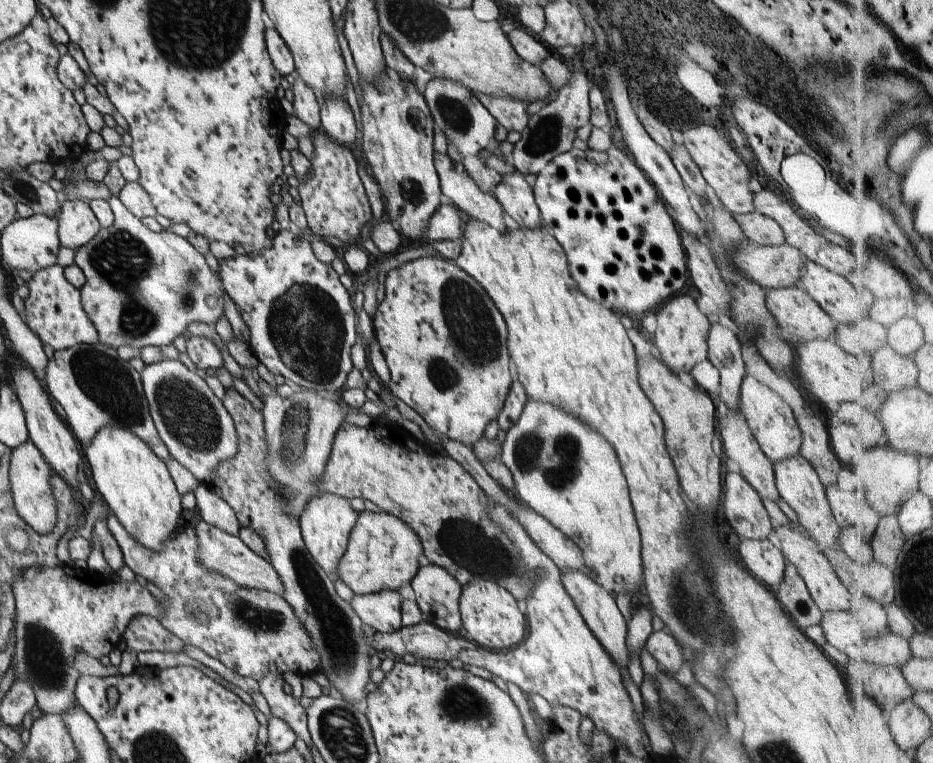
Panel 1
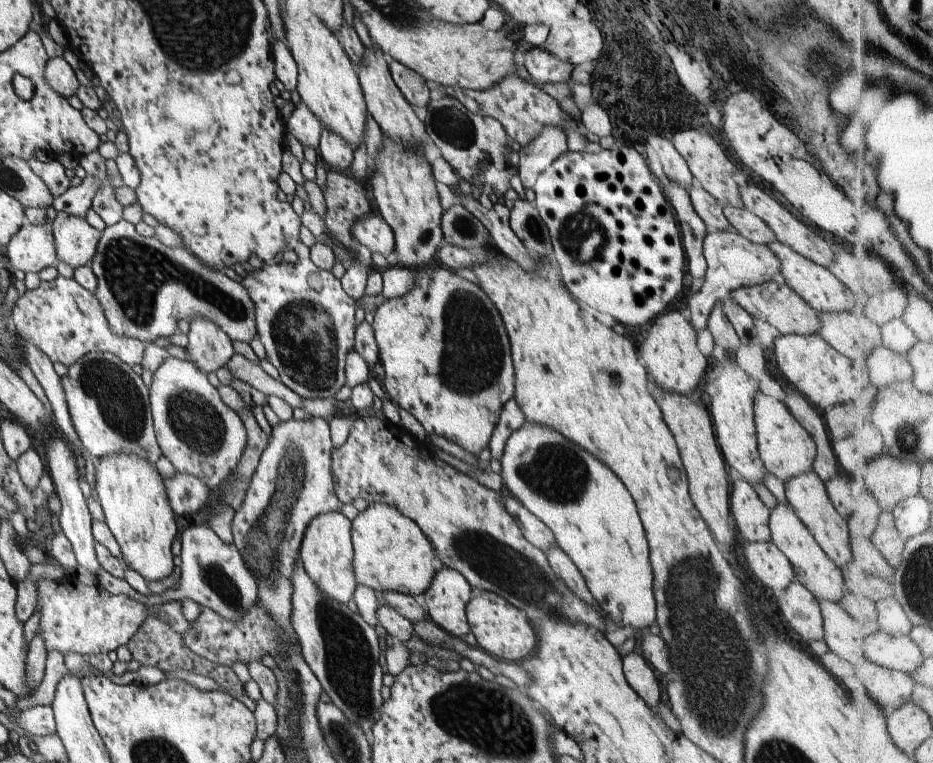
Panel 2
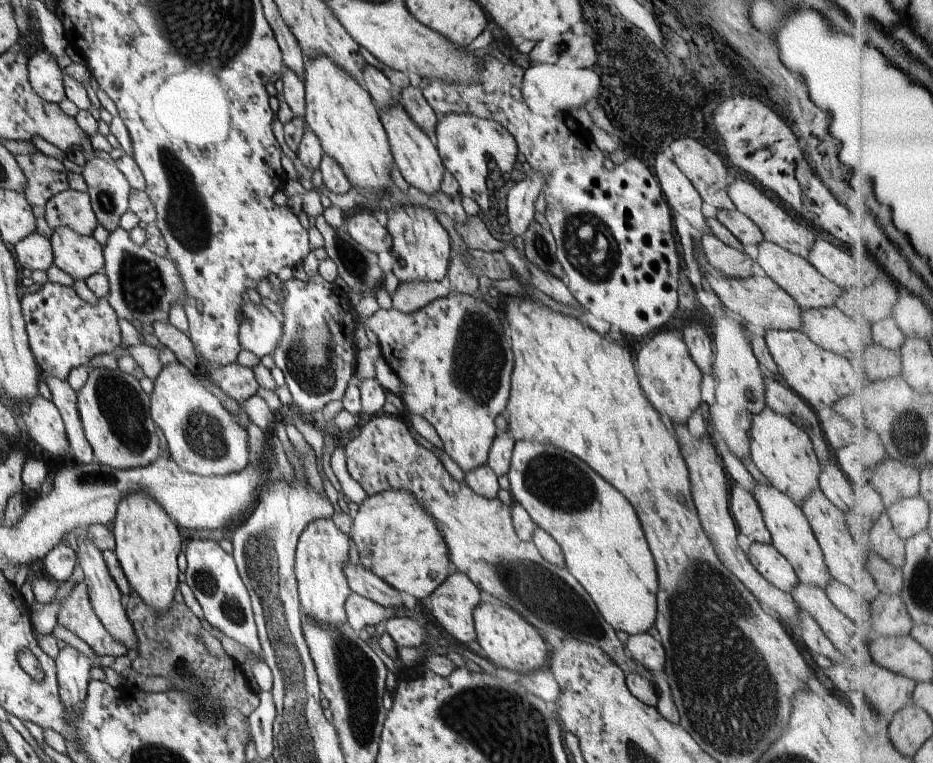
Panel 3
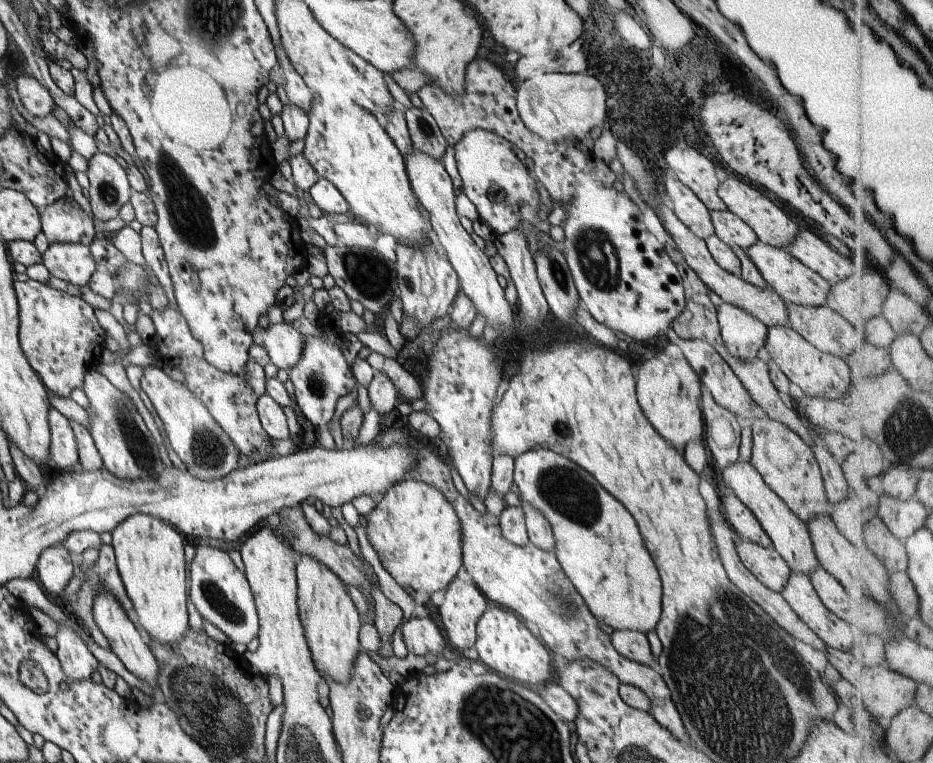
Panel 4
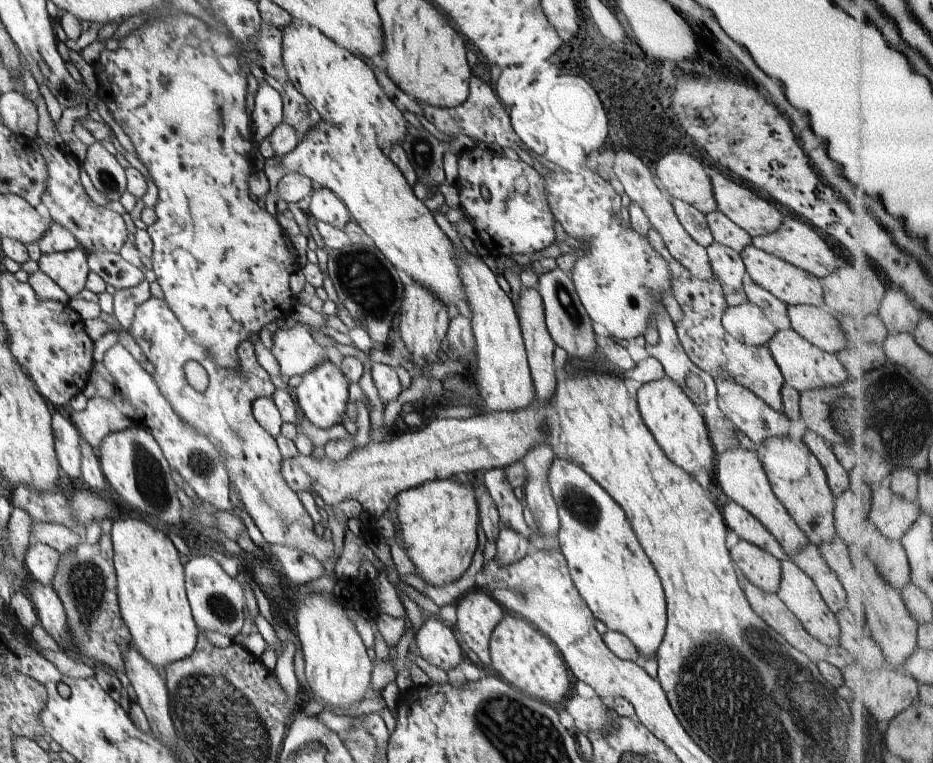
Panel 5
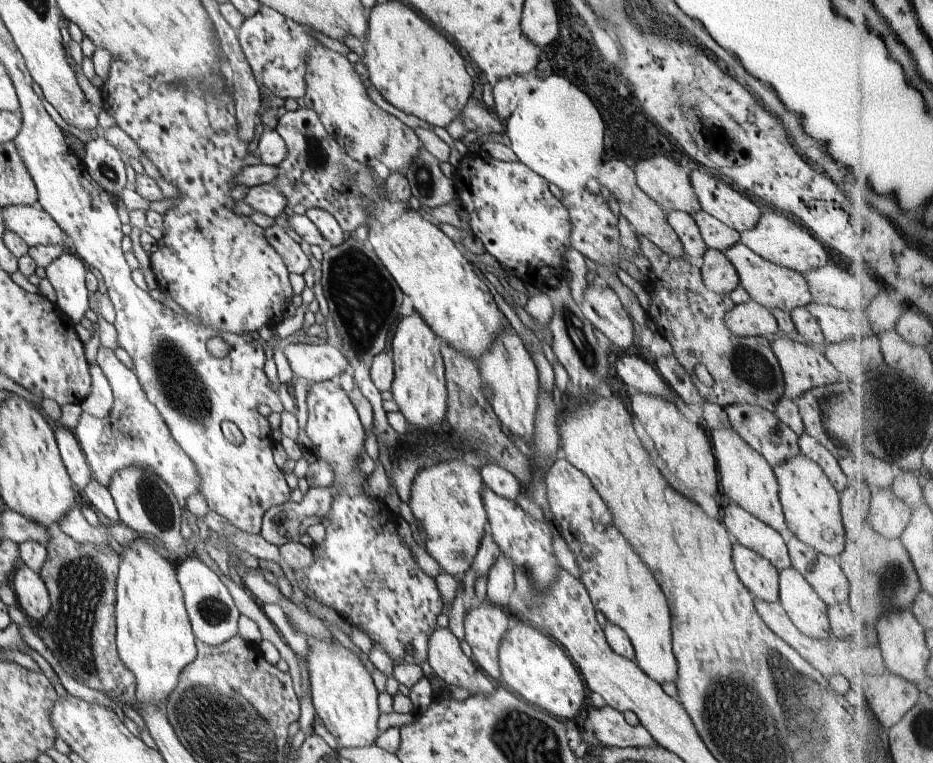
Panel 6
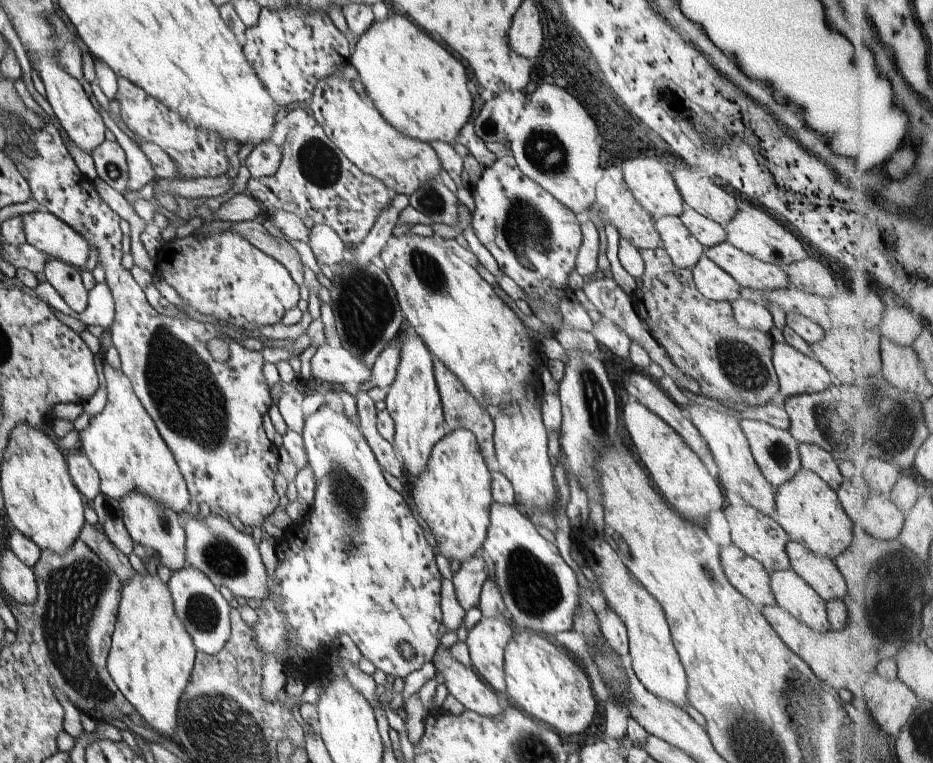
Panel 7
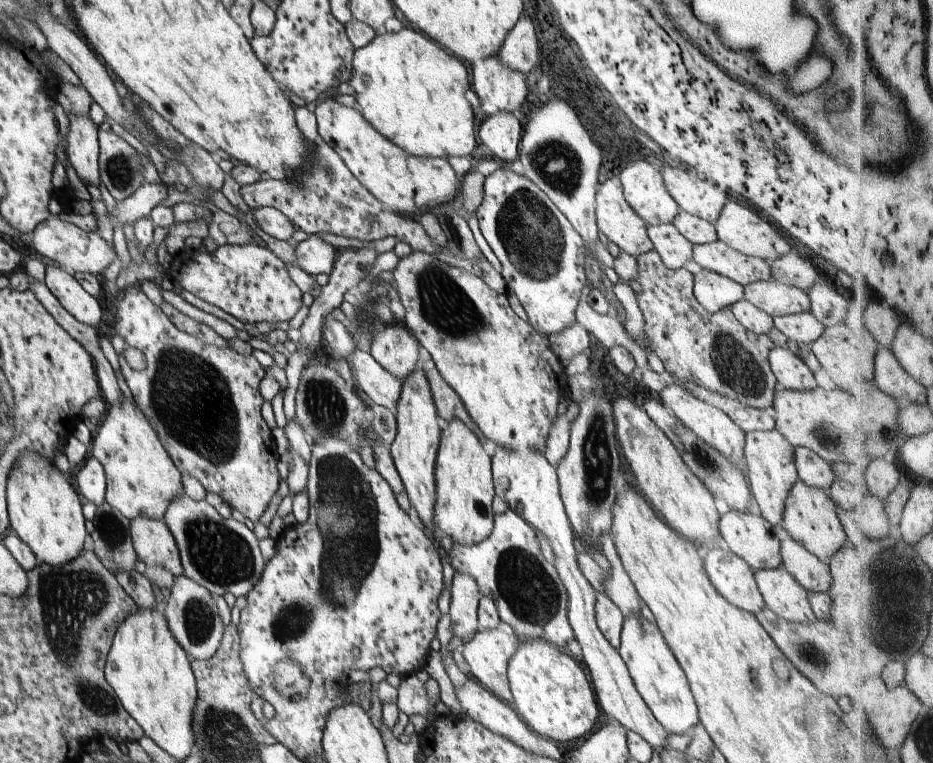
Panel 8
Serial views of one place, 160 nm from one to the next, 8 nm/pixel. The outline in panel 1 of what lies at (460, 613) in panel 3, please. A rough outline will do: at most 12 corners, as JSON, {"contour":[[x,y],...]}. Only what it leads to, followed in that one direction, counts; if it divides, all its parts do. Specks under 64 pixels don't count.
{"contour":[[438,565],[409,583],[424,621],[459,630],[462,586]]}

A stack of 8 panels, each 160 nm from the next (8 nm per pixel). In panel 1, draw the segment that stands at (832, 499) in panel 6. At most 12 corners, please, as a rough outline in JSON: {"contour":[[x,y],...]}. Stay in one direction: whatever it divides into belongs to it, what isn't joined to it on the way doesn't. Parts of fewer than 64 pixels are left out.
{"contour":[[750,374],[739,408],[773,463],[800,452],[793,410]]}

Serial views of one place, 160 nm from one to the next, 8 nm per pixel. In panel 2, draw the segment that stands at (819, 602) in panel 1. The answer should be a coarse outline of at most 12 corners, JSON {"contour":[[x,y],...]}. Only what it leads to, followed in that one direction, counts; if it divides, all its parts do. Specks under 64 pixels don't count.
{"contour":[[788,504],[769,511],[771,541],[795,580],[839,603],[843,572]]}

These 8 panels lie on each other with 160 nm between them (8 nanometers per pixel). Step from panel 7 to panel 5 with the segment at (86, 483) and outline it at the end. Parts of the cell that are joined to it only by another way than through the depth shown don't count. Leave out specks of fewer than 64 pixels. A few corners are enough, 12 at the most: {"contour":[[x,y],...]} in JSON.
{"contour":[[51,413],[62,473],[81,476],[81,434],[70,418]]}

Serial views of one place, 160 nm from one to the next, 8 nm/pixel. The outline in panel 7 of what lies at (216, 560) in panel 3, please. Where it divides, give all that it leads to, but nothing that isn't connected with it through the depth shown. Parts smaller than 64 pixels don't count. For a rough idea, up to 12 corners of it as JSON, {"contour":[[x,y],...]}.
{"contour":[[196,568],[165,574],[196,650],[220,652],[230,602]]}

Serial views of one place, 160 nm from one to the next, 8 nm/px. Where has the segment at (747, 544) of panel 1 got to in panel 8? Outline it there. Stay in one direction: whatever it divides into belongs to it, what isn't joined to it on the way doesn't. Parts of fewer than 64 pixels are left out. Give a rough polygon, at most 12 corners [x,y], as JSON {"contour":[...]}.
{"contour":[[732,549],[704,562],[715,589],[754,614],[766,606],[755,571]]}

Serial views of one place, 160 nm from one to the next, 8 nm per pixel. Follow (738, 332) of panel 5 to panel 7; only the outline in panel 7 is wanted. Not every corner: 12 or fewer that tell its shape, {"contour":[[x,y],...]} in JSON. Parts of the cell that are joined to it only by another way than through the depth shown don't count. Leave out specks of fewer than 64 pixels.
{"contour":[[738,297],[733,315],[749,331],[775,332],[772,310]]}

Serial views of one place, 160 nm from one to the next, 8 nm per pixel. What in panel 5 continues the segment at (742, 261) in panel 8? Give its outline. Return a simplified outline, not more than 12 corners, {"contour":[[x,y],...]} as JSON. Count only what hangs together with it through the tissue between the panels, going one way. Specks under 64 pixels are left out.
{"contour":[[753,244],[742,257],[753,282],[786,305],[825,308],[817,276]]}

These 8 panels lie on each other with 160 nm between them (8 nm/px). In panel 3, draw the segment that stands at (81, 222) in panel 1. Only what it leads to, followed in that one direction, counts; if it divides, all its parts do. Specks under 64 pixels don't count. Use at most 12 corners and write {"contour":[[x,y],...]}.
{"contour":[[70,227],[53,230],[53,263],[74,280],[102,270],[103,246]]}

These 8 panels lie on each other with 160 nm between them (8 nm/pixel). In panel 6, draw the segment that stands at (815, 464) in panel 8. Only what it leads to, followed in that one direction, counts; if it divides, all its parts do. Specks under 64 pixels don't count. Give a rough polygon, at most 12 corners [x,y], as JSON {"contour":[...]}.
{"contour":[[799,436],[799,450],[814,459],[841,493],[850,483],[836,458],[817,438]]}

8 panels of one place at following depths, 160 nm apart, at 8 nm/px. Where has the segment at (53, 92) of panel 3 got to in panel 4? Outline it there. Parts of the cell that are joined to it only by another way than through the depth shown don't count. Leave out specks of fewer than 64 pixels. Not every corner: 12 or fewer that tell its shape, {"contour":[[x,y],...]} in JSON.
{"contour":[[30,71],[16,78],[15,93],[34,116],[56,107]]}

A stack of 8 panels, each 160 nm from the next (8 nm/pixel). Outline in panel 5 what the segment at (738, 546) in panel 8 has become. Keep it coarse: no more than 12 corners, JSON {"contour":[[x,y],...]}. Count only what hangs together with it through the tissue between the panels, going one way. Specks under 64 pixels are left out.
{"contour":[[736,501],[722,508],[725,525],[740,539],[788,558],[771,532]]}

